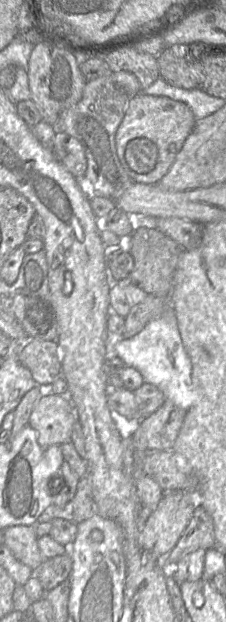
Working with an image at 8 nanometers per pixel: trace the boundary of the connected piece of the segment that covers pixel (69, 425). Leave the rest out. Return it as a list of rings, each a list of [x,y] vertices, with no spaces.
[[[43,394],[36,402],[28,425],[36,431],[42,447],[70,442],[76,409],[67,395]]]

